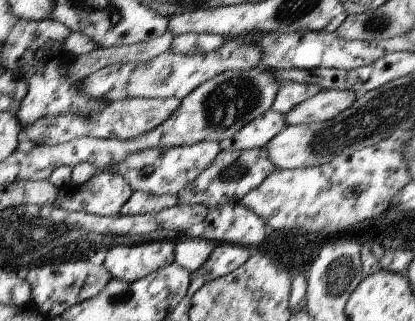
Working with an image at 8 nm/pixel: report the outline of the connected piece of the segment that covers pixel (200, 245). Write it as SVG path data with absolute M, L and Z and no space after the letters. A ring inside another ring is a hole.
M202 237L178 239L173 248L174 262L191 273L202 266L215 247L214 243Z

